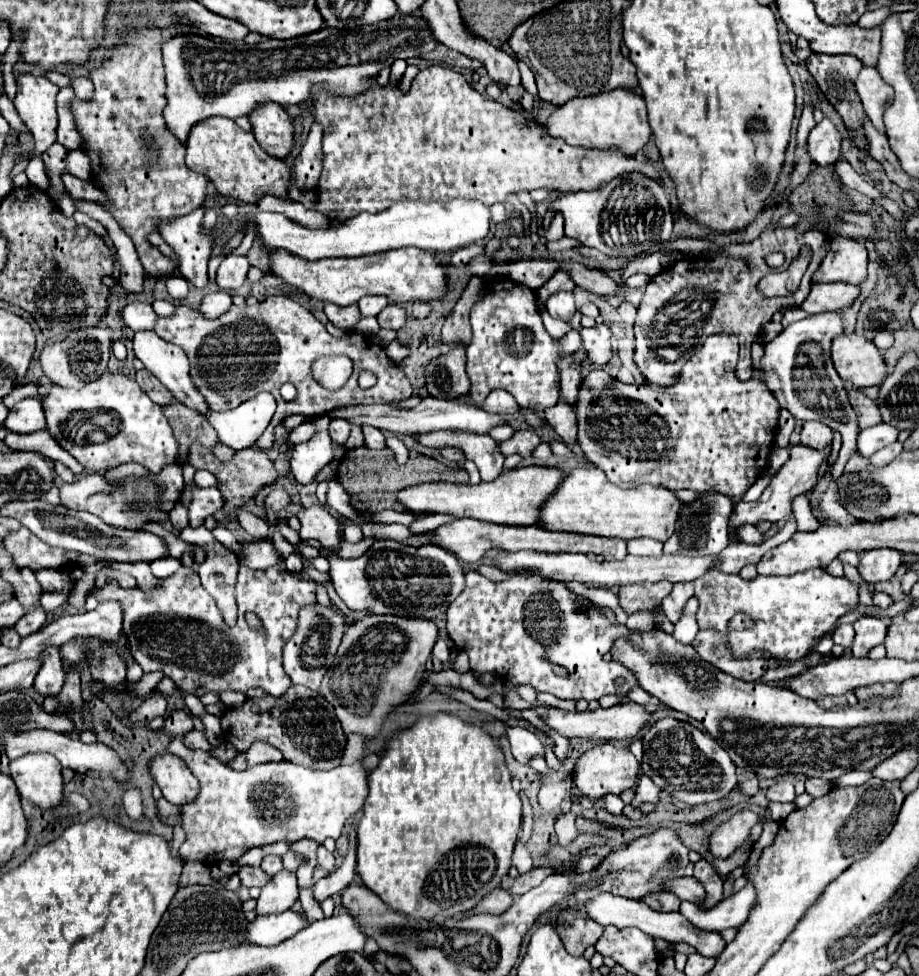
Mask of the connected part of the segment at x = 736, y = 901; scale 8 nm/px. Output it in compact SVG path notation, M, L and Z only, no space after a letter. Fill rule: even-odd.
M748 882L738 894L718 902L714 908L702 912L692 902L682 902L680 912L700 930L726 930L726 928L740 928L748 916L750 910L756 904L756 888L752 882Z

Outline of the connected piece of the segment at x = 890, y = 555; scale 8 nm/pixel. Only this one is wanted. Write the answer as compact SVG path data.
M876 548L876 550L860 552L858 572L866 582L874 584L874 582L890 580L900 566L902 566L902 556L898 550Z

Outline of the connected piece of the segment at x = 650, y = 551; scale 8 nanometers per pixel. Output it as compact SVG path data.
M628 540L628 554L634 554L634 556L662 556L662 542L658 542L658 540L648 540L648 542Z

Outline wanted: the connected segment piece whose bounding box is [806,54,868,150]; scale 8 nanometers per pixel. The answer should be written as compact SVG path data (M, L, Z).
M812 54L808 60L806 60L806 68L808 72L814 76L816 84L820 86L820 90L824 92L824 96L828 98L830 104L834 104L834 108L838 110L838 114L842 116L848 132L850 132L850 138L854 140L854 144L862 150L868 150L868 142L864 138L864 130L862 130L862 122L864 122L864 110L862 110L862 102L854 90L854 80L858 76L858 72L862 70L862 62L856 58L856 56L850 56L850 54L840 54L840 56L830 56L830 54Z

